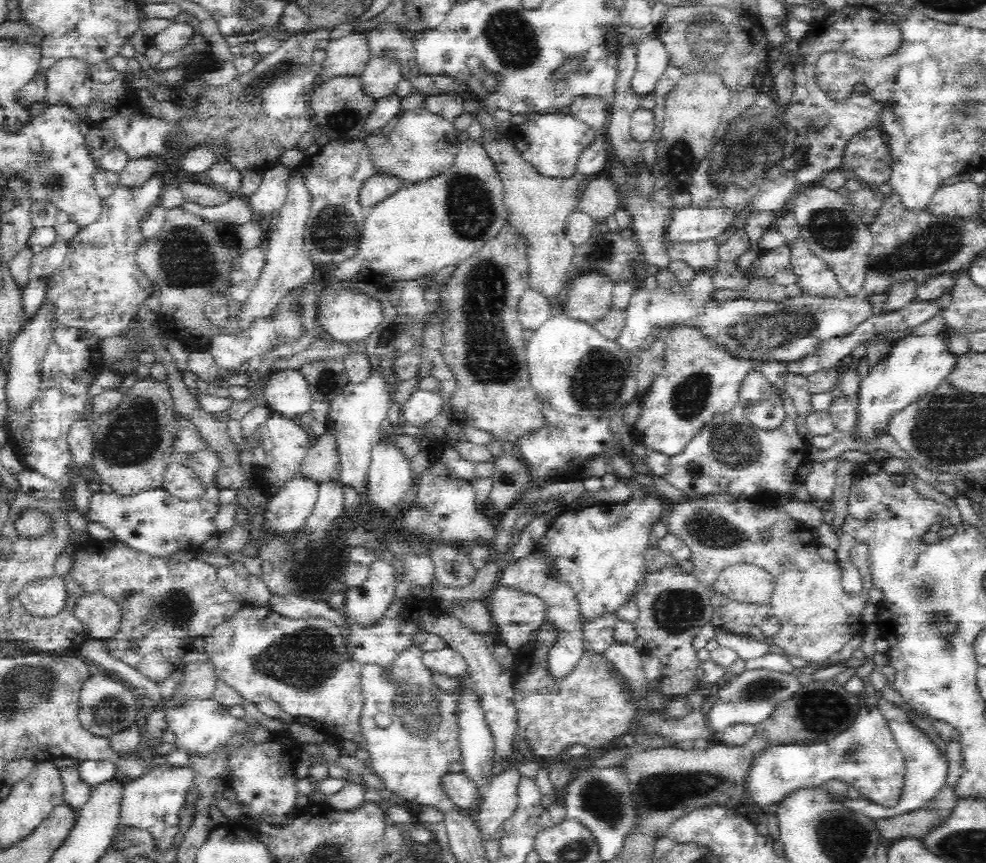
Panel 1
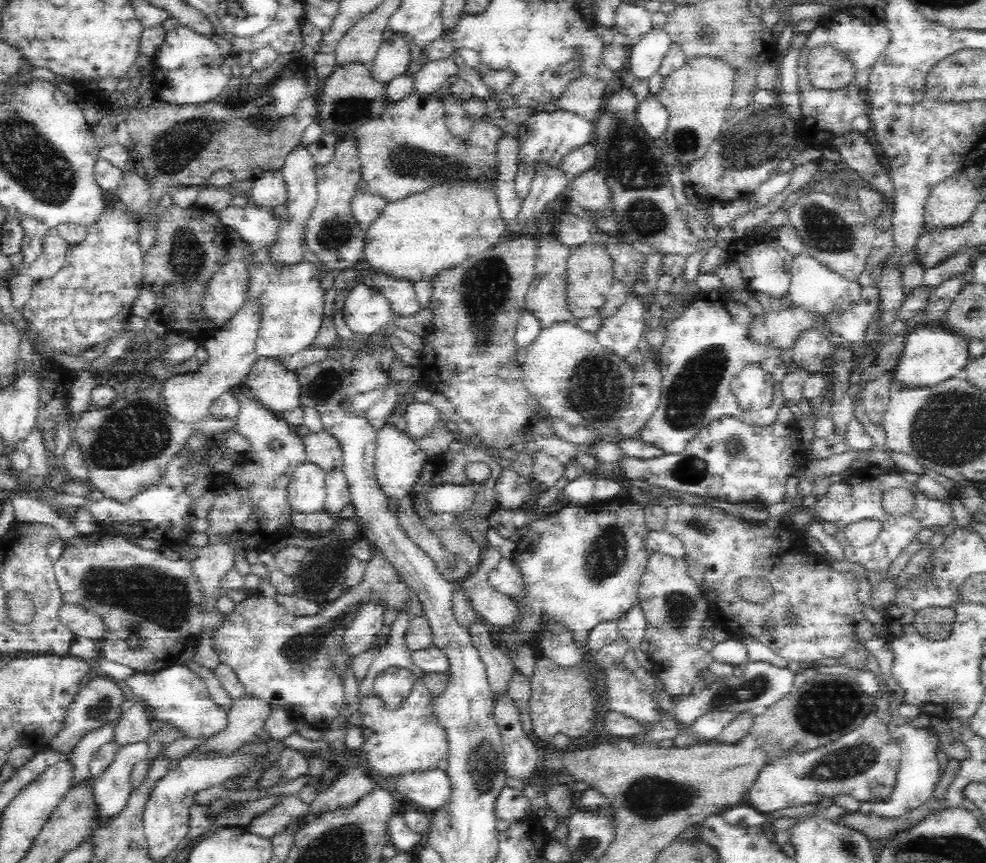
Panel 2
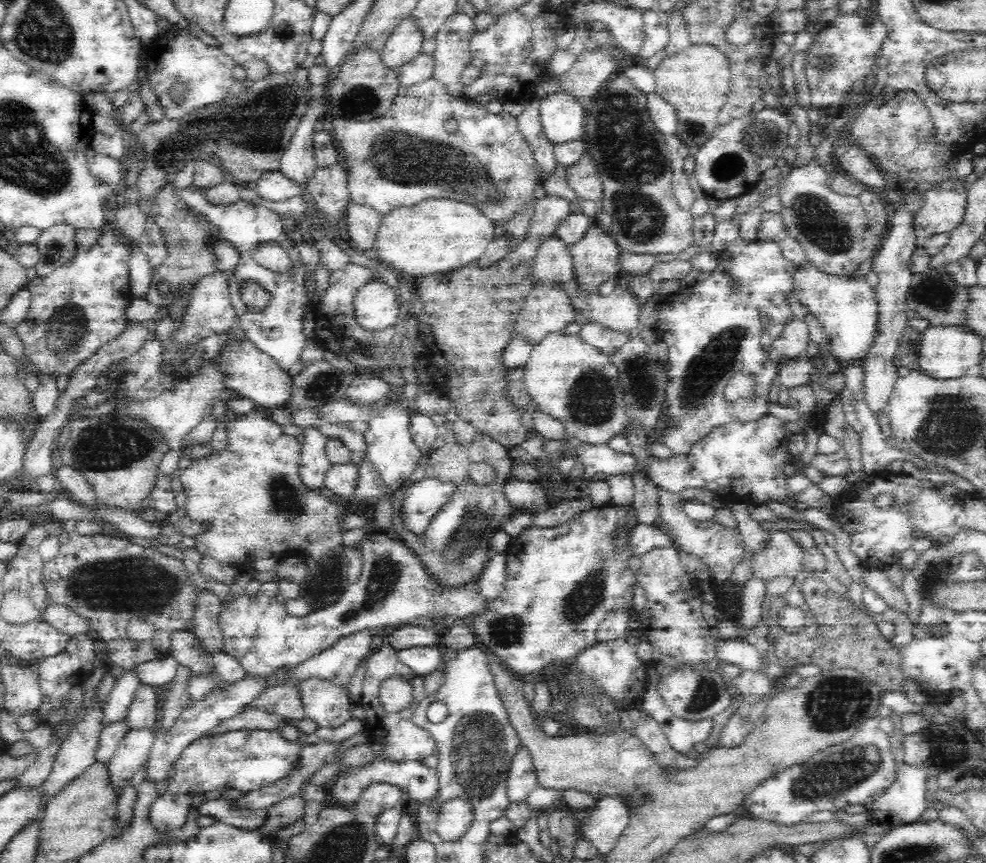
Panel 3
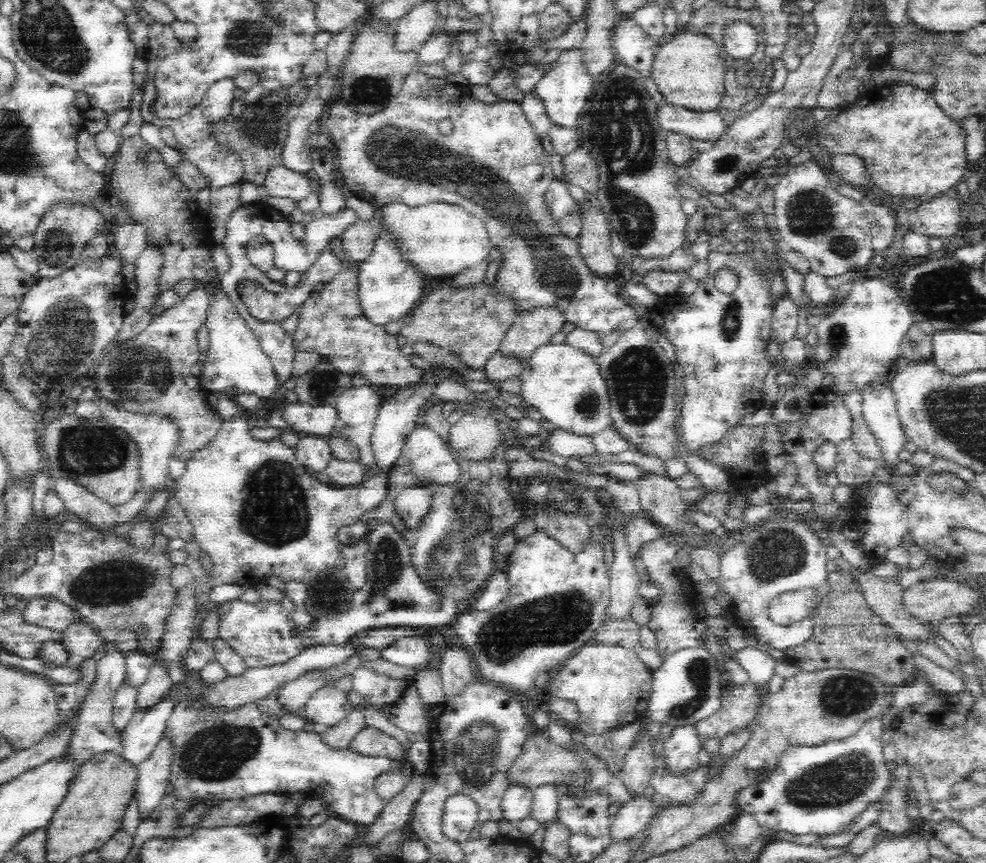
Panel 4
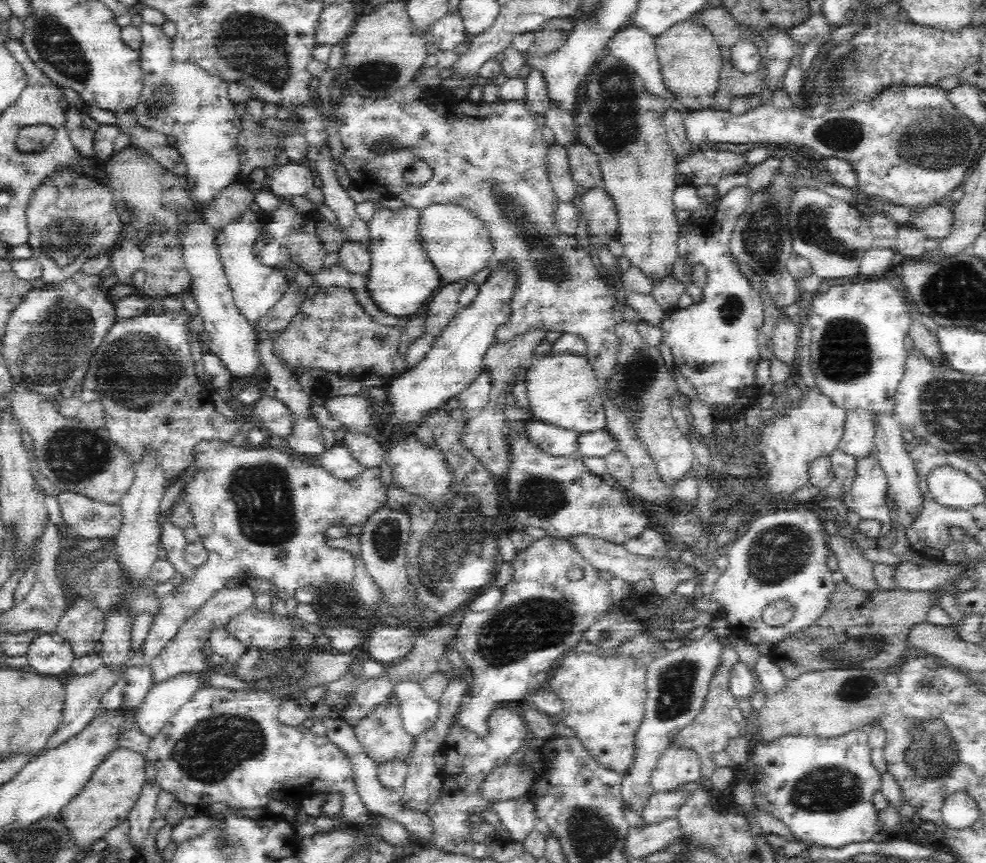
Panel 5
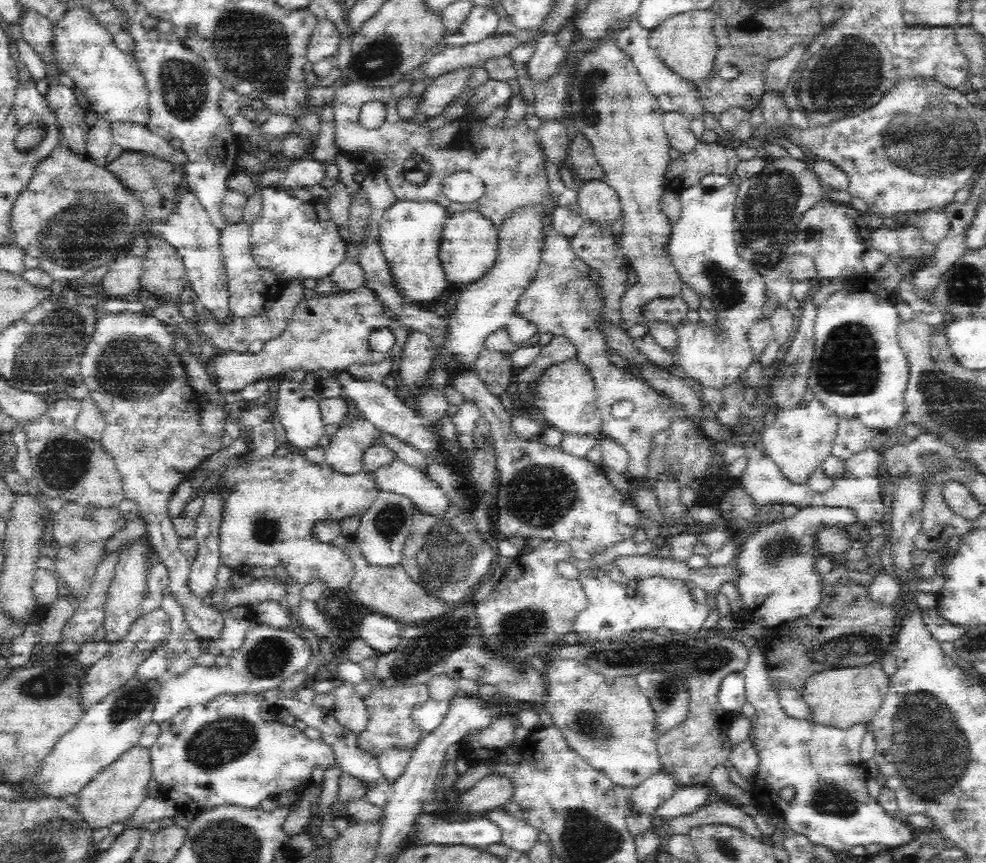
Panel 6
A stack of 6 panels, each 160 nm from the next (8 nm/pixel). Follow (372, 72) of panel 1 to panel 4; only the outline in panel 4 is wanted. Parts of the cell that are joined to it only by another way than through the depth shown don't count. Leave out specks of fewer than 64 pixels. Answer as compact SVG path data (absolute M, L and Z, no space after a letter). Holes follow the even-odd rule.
M436 2L416 6L395 28L394 51L418 51L437 30Z

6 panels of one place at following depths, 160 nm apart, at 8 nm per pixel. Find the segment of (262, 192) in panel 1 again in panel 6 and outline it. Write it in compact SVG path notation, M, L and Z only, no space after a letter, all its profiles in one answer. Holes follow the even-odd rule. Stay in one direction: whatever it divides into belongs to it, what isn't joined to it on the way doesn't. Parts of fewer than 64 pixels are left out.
M311 157L292 161L286 168L270 168L262 171L257 177L257 186L266 188L278 186L278 189L292 190L296 188L310 188L320 184L326 176L326 164Z

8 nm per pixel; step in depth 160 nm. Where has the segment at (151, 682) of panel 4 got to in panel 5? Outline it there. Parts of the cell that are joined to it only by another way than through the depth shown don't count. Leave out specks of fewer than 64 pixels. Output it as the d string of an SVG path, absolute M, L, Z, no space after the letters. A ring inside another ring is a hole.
M242 584L236 588L224 587L213 594L212 598L208 598L204 602L204 606L198 610L198 613L188 619L186 625L182 626L177 637L154 660L149 662L152 679L151 688L154 688L160 682L166 682L166 680L178 676L178 674L196 674L208 670L208 661L204 658L202 651L204 642L213 631L225 628L235 615L241 614L247 607L254 605L256 593L257 591L249 588L246 584Z

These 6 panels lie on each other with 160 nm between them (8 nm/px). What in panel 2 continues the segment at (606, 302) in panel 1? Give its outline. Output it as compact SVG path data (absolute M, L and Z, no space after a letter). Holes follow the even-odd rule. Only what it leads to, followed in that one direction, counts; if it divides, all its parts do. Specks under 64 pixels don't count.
M586 242L582 247L572 248L566 282L567 307L572 321L594 316L603 310L614 282L611 256L601 246Z

